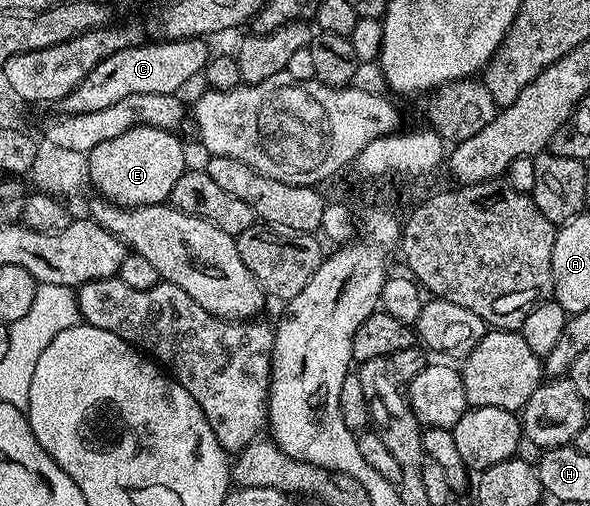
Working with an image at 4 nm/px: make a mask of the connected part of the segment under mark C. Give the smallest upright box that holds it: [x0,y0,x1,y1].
[60,37,212,114]

